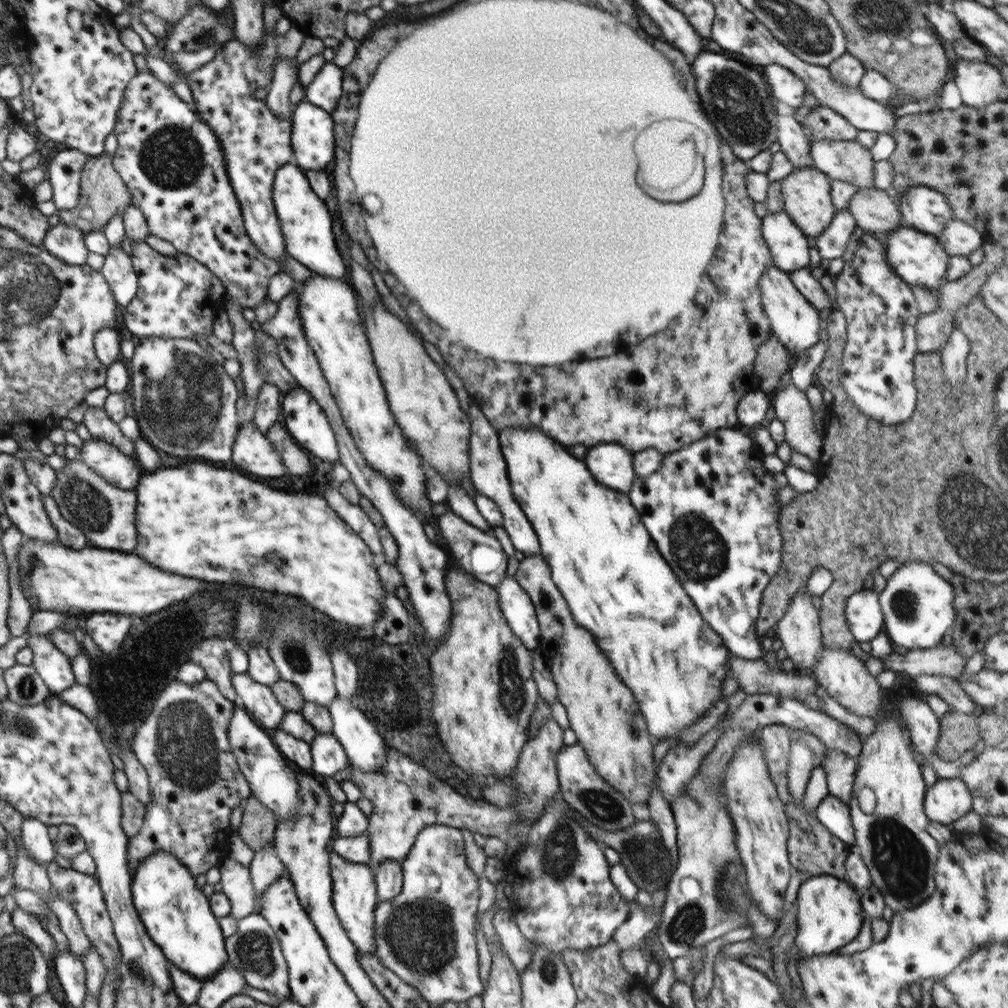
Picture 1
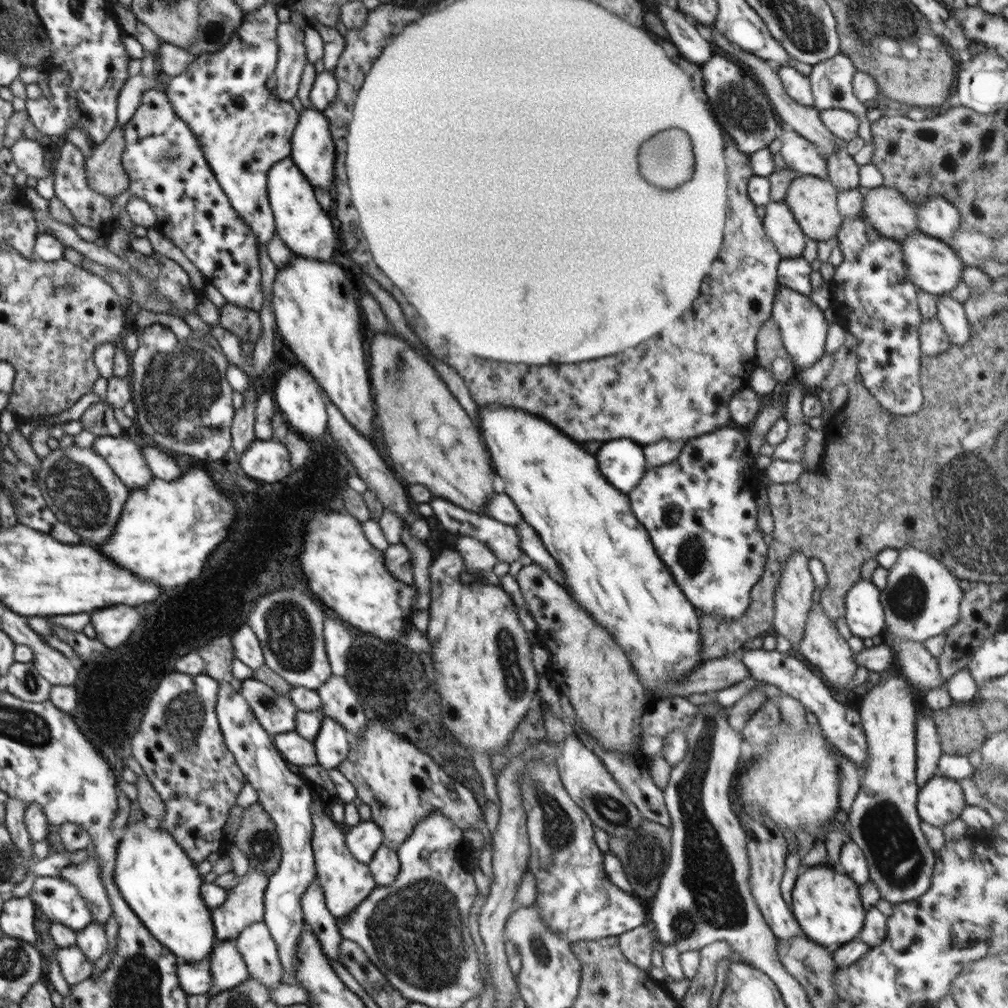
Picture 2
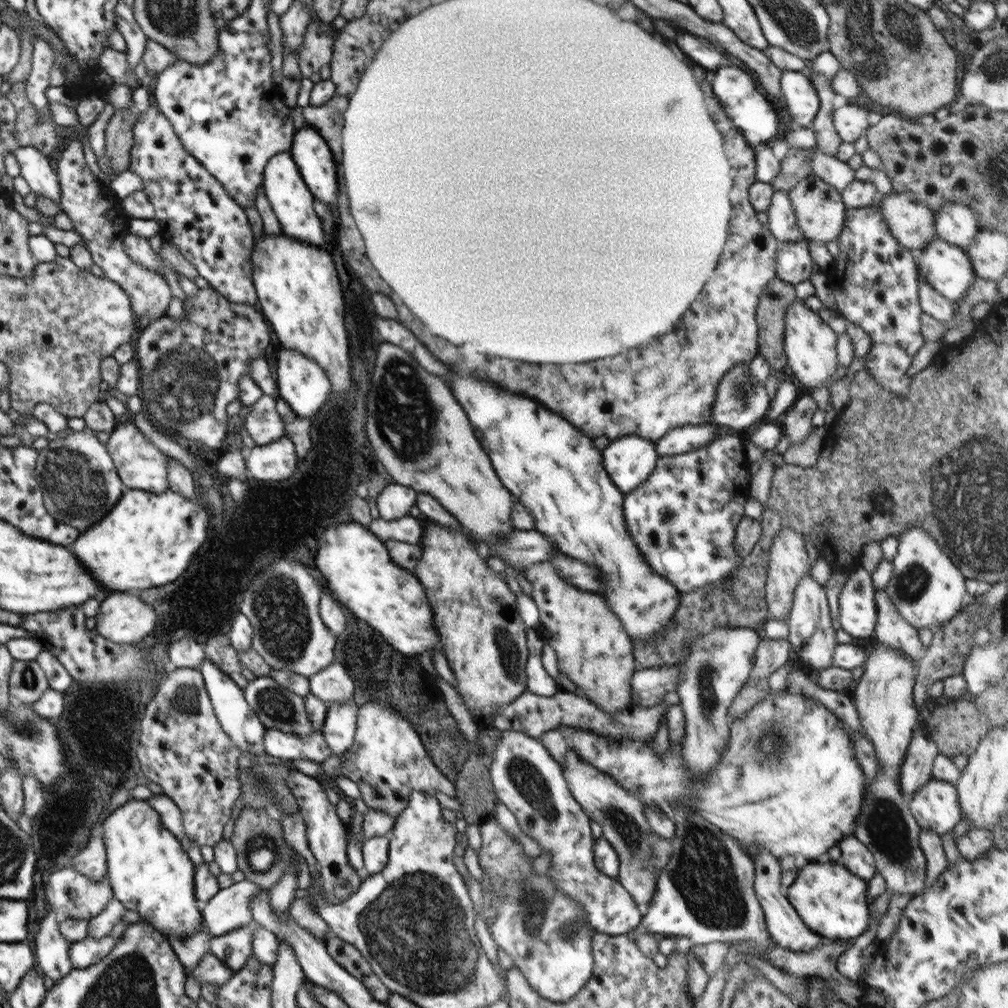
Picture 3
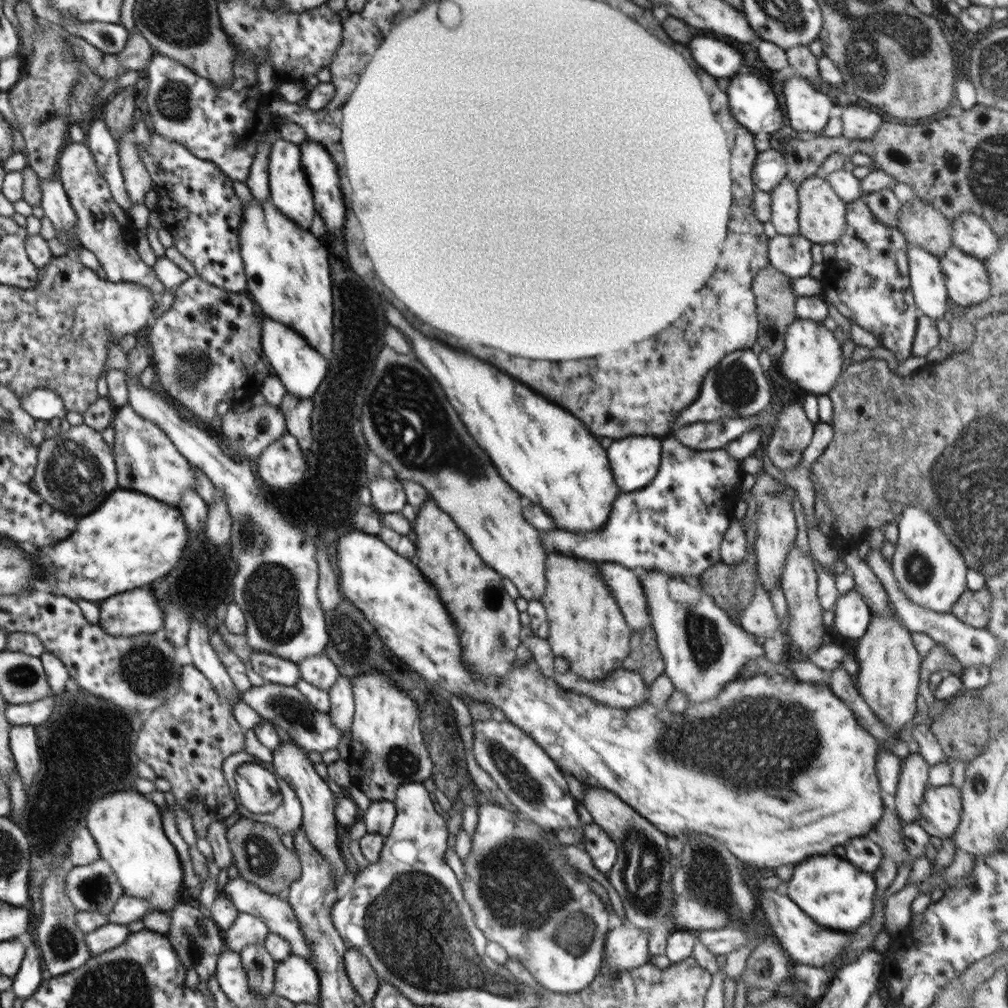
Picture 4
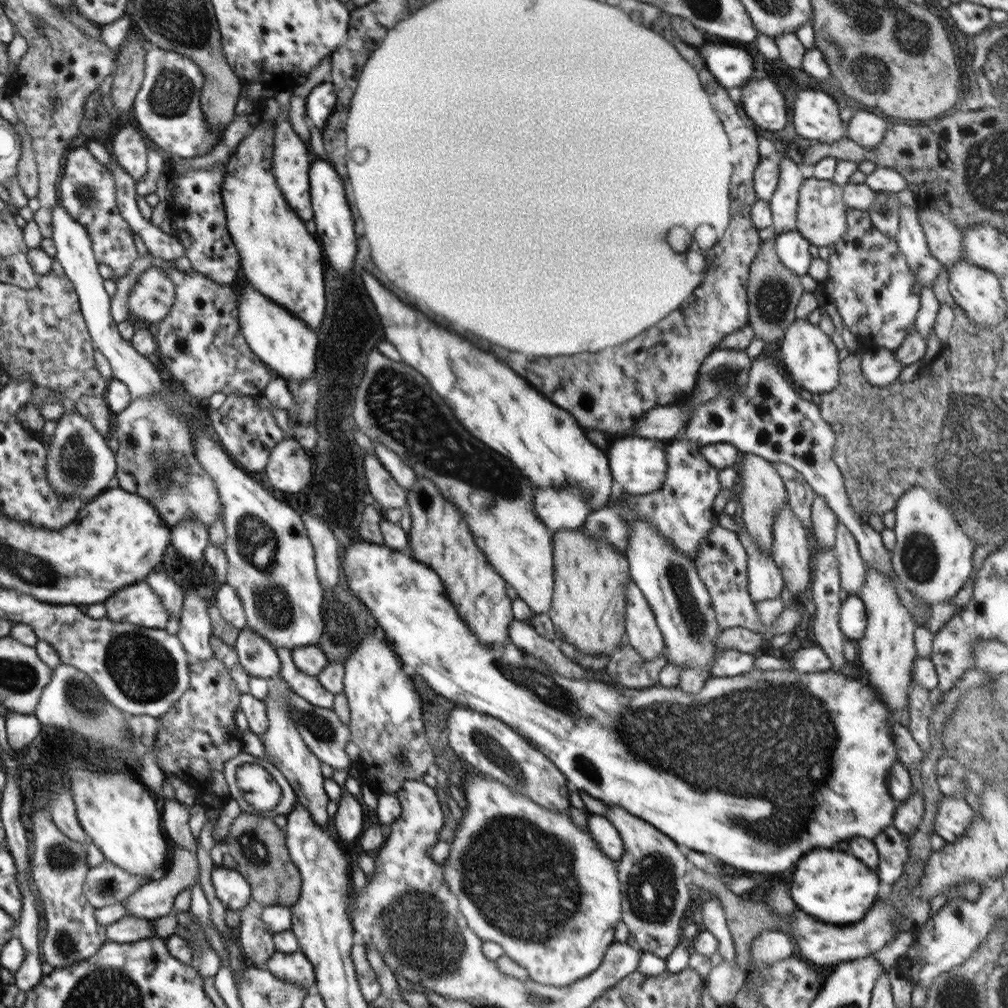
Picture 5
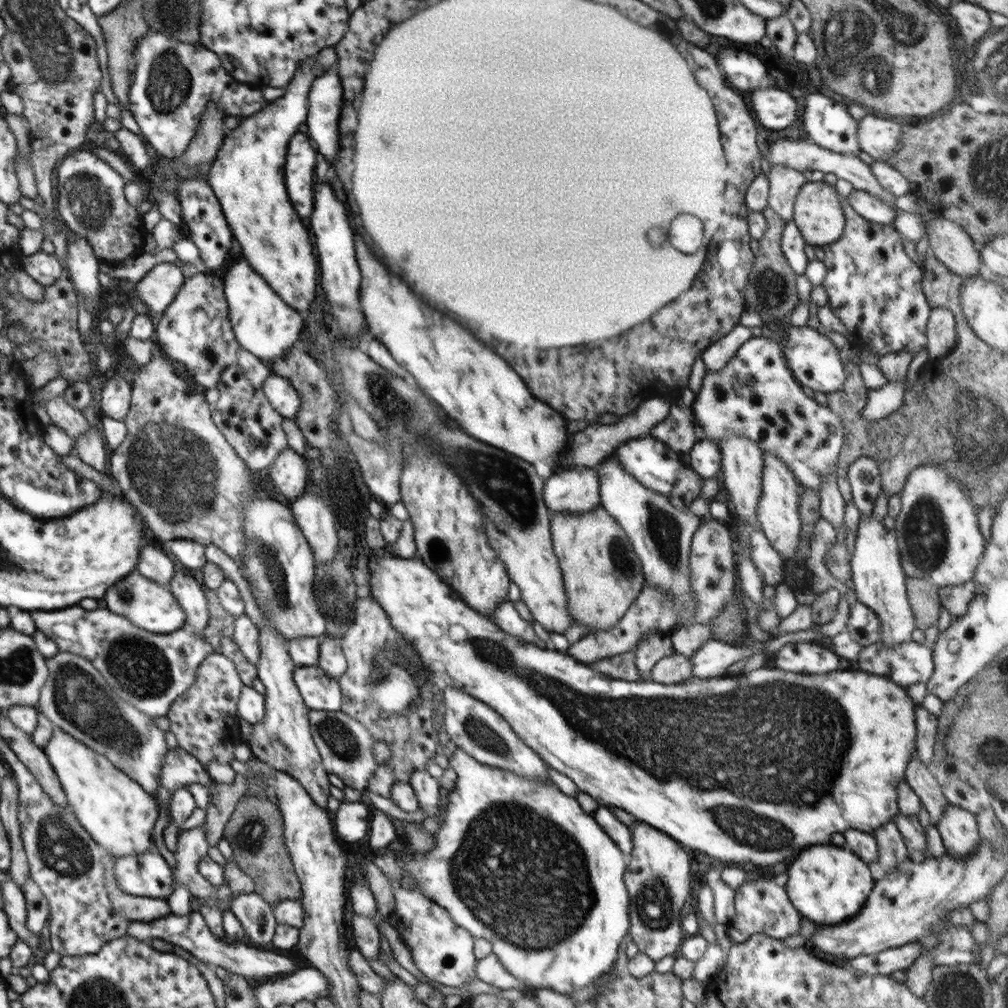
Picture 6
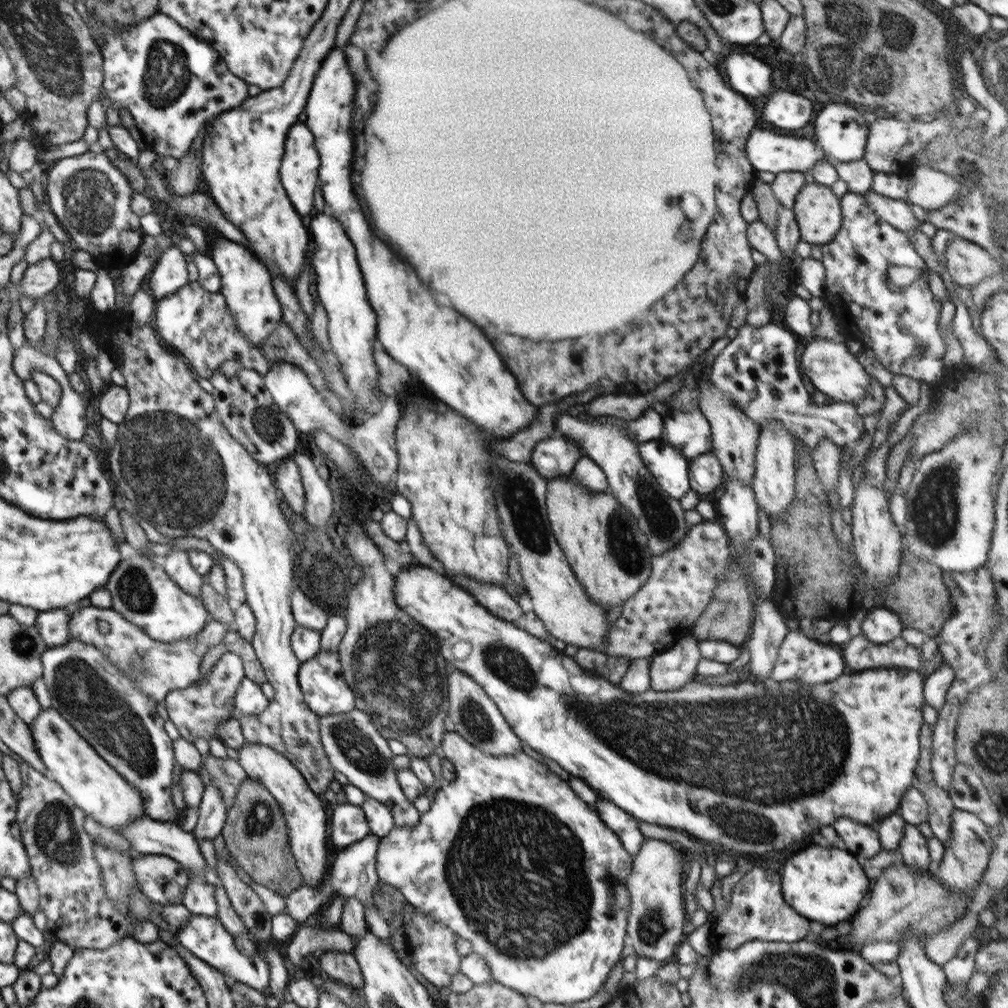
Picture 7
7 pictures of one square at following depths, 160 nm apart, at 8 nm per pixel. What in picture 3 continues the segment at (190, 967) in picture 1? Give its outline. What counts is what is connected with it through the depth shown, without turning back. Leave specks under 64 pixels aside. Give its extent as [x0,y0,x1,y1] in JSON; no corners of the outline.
[97,798,203,938]

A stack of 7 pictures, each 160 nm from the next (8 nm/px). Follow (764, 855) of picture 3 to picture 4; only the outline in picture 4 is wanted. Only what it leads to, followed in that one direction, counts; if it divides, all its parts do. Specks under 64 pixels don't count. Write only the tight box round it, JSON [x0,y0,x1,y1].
[760,889,852,967]

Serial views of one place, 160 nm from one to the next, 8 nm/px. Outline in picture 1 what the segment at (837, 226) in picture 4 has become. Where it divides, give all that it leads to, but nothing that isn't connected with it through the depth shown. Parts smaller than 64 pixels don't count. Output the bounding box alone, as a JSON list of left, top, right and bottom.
[781,167,837,237]

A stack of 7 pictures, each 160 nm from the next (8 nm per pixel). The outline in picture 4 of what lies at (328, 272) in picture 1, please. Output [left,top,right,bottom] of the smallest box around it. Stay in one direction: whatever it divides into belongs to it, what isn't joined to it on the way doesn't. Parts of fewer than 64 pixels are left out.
[268,138,317,230]

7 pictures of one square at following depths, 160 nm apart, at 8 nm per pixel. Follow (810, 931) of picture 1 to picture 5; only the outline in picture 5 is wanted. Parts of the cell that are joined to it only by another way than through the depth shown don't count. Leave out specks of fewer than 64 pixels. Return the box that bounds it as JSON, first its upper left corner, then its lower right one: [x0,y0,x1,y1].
[790,850,880,924]

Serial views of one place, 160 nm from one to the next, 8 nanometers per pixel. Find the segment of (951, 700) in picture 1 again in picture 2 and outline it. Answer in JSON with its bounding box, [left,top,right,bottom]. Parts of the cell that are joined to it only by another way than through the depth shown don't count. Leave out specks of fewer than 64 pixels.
[880,627,947,689]

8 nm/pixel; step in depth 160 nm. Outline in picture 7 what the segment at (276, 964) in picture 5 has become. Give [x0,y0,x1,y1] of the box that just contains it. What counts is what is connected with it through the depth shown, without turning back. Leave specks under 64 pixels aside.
[175,915,270,994]

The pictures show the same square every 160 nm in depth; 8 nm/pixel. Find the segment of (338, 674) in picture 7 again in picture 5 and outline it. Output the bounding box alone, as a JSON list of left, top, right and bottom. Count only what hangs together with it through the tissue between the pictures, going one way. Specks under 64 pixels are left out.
[274,648,335,709]

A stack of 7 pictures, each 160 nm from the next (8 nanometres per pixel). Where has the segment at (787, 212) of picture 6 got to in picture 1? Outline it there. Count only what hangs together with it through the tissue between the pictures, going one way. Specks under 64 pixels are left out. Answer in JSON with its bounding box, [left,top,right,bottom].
[761,211,808,272]

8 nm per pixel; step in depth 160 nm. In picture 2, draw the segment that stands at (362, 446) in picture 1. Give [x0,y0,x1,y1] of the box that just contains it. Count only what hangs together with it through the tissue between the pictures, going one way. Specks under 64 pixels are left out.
[270,255,381,450]

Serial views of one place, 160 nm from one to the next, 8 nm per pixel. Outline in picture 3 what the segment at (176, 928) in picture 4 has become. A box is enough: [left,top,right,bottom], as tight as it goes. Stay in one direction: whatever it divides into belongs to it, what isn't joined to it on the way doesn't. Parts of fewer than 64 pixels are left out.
[168,922,214,972]

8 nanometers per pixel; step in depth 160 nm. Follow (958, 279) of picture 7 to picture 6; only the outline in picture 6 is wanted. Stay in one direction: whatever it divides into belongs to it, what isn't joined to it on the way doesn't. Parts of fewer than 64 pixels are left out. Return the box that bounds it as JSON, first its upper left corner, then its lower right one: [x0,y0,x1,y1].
[925,219,980,278]

